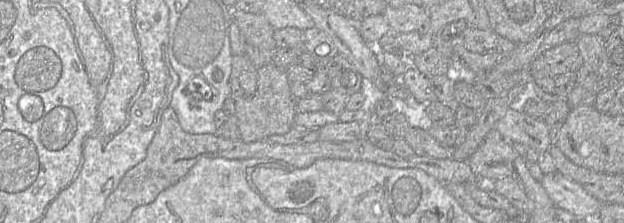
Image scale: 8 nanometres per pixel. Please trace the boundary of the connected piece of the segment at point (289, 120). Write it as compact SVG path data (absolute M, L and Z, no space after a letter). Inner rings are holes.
M272 62L256 70L257 89L253 96L235 100L235 117L238 120L240 140L245 143L265 140L269 136L287 133L294 126L295 98L290 90L286 71Z

